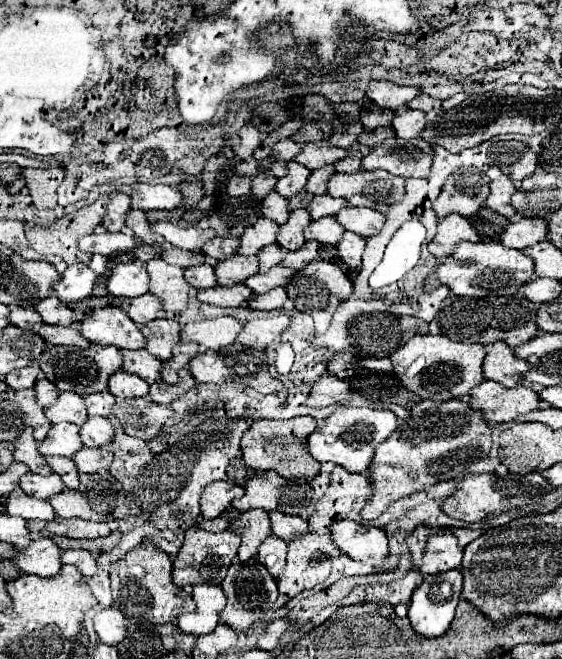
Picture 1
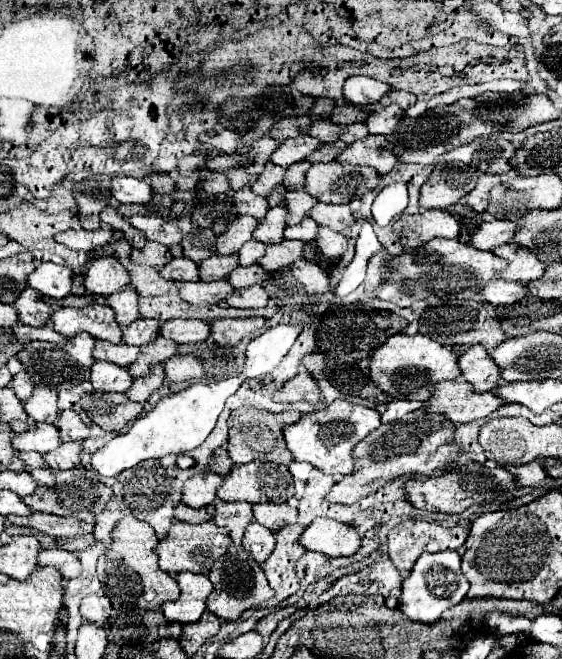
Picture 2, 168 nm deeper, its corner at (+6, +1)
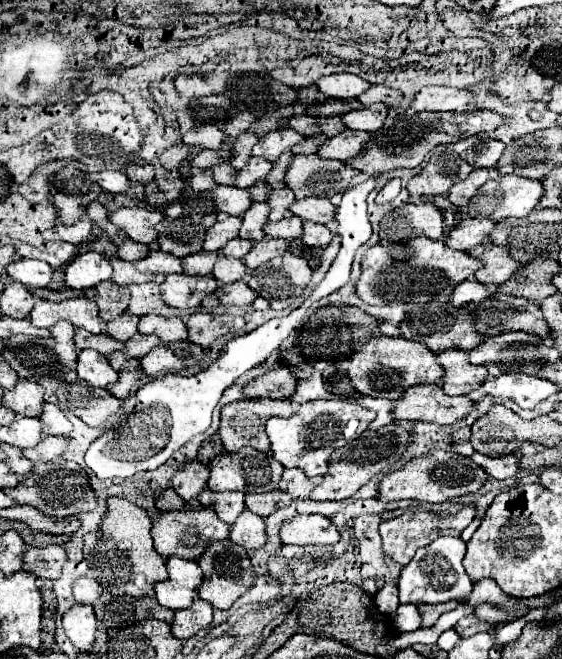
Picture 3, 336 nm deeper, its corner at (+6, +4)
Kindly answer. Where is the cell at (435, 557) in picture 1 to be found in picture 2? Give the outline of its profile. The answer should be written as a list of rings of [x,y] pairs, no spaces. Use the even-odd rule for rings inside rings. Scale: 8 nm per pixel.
[[[404,520],[396,528],[388,532],[388,556],[392,564],[400,572],[410,572],[416,558],[422,552],[440,552],[440,550],[456,550],[460,548],[468,538],[468,528],[462,524],[456,524],[452,528],[440,526],[438,522],[426,522],[426,520]]]

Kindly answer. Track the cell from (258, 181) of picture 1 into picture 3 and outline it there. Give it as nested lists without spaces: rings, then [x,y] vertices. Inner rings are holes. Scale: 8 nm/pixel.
[[[220,163],[216,167],[212,167],[214,179],[220,185],[234,185],[236,183],[236,169],[230,167],[230,163]]]

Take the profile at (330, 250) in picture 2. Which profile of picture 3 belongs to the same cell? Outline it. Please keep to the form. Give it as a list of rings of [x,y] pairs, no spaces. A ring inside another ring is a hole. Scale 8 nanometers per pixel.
[[[306,221],[306,223],[304,223],[302,241],[304,241],[308,247],[326,247],[326,245],[332,241],[332,237],[334,237],[334,233],[332,233],[326,225],[312,223],[312,221]]]

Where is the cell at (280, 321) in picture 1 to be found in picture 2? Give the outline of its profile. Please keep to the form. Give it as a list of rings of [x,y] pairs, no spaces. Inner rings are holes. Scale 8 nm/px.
[[[220,318],[210,320],[210,338],[218,346],[236,346],[244,336],[256,334],[264,326],[264,318]]]

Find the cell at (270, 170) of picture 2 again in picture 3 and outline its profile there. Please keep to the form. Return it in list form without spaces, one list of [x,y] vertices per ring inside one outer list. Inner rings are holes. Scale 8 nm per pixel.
[[[252,157],[252,159],[248,161],[248,165],[238,173],[238,177],[236,177],[236,187],[248,189],[248,187],[252,187],[254,183],[266,179],[266,177],[268,177],[268,171],[272,171],[272,163],[270,163],[270,161],[260,159],[260,157]]]

